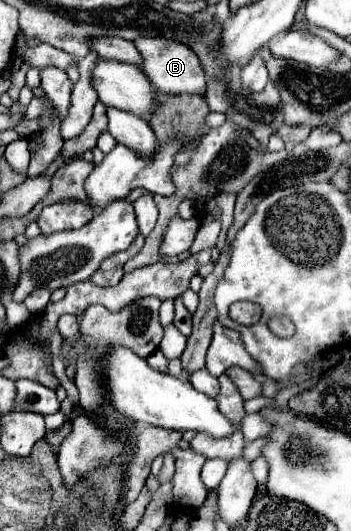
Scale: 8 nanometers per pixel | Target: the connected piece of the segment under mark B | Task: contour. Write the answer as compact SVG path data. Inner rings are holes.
M138 37L134 41L136 49L142 55L142 65L140 69L144 71L144 75L148 75L148 79L152 81L152 85L162 91L162 93L204 93L204 85L206 85L206 75L200 67L200 59L196 57L196 53L192 53L192 49L188 49L188 45L180 43L180 41L168 41L166 37Z

